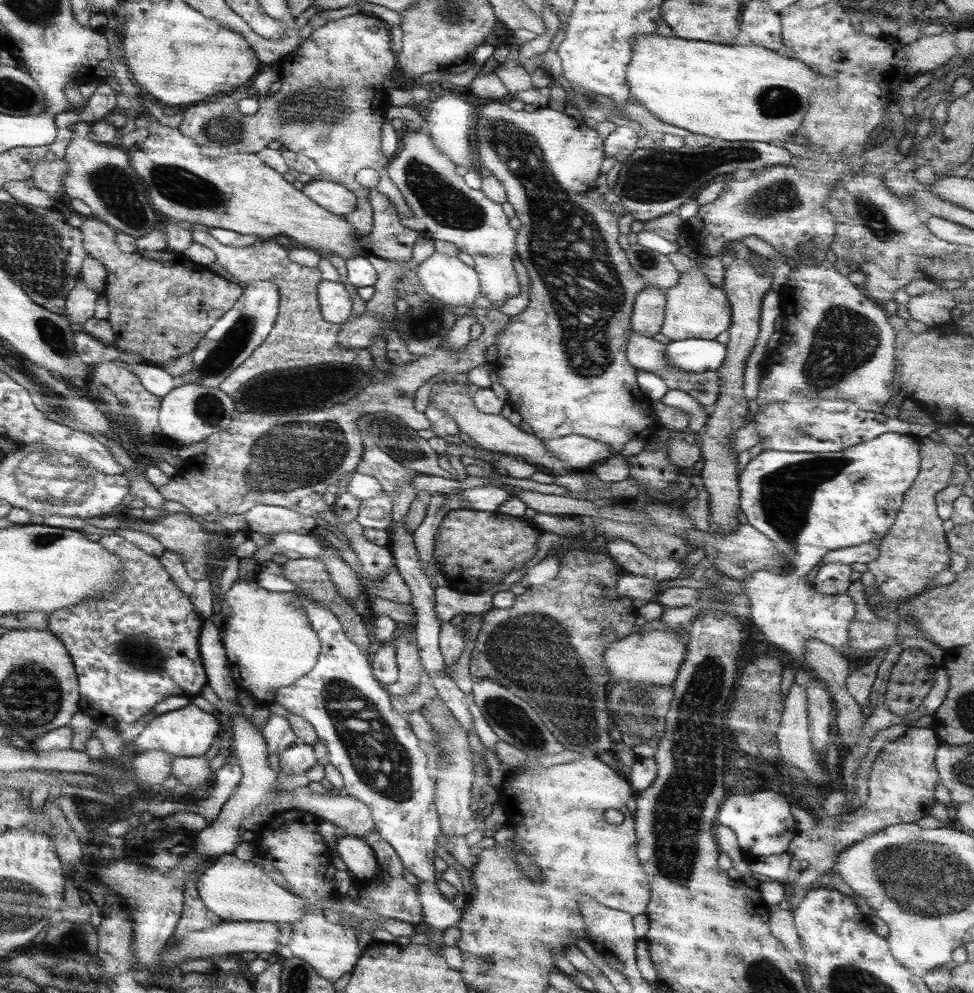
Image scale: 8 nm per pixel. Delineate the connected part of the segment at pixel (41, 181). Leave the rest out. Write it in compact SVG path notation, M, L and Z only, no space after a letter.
M53 160L52 163L35 162L32 180L34 188L42 189L57 201L64 199L63 178L66 174L64 160Z

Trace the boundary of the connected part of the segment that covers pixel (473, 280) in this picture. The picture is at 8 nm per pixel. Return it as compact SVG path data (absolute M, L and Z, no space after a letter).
M434 251L416 270L423 290L446 306L471 308L476 298L481 296L476 269L456 256L450 257Z

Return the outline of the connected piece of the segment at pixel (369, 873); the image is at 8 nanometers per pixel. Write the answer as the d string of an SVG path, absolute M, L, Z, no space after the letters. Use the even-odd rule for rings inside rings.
M345 830L337 840L336 852L352 877L370 881L379 873L375 852L360 836L350 836Z

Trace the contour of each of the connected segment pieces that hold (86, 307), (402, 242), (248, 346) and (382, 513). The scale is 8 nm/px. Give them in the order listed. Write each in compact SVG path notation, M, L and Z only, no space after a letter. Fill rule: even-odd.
M81 279L68 292L65 302L65 316L70 324L82 326L89 318L93 317L96 300L102 292L96 292L87 287Z
M375 188L369 190L369 201L373 208L373 225L368 234L360 237L361 248L390 262L410 262L420 232L401 224L396 207Z
M267 280L246 283L232 308L216 321L191 352L193 369L181 375L182 385L196 383L208 388L218 387L264 342L276 322L279 304L279 290L276 284Z
M384 492L378 497L360 501L356 521L363 528L386 530L392 524L391 502L392 495Z

